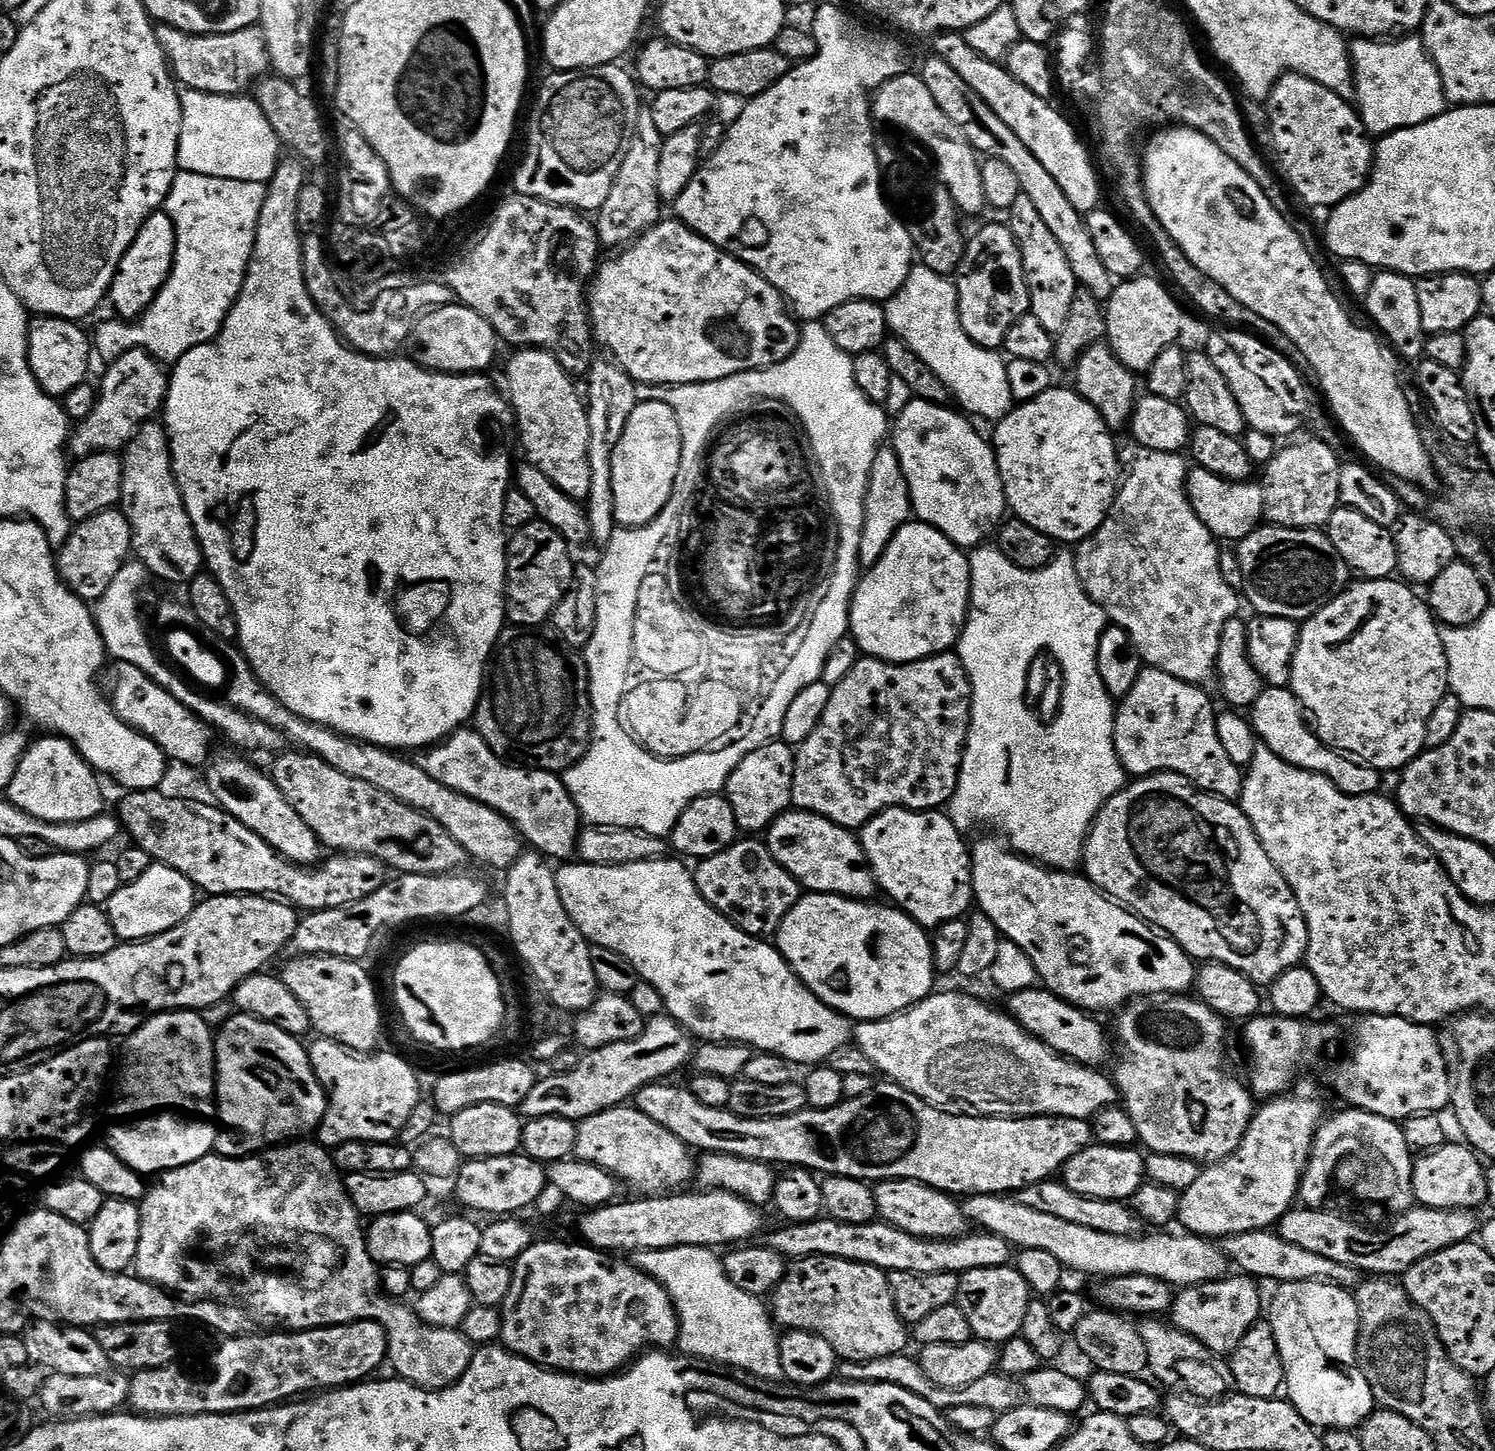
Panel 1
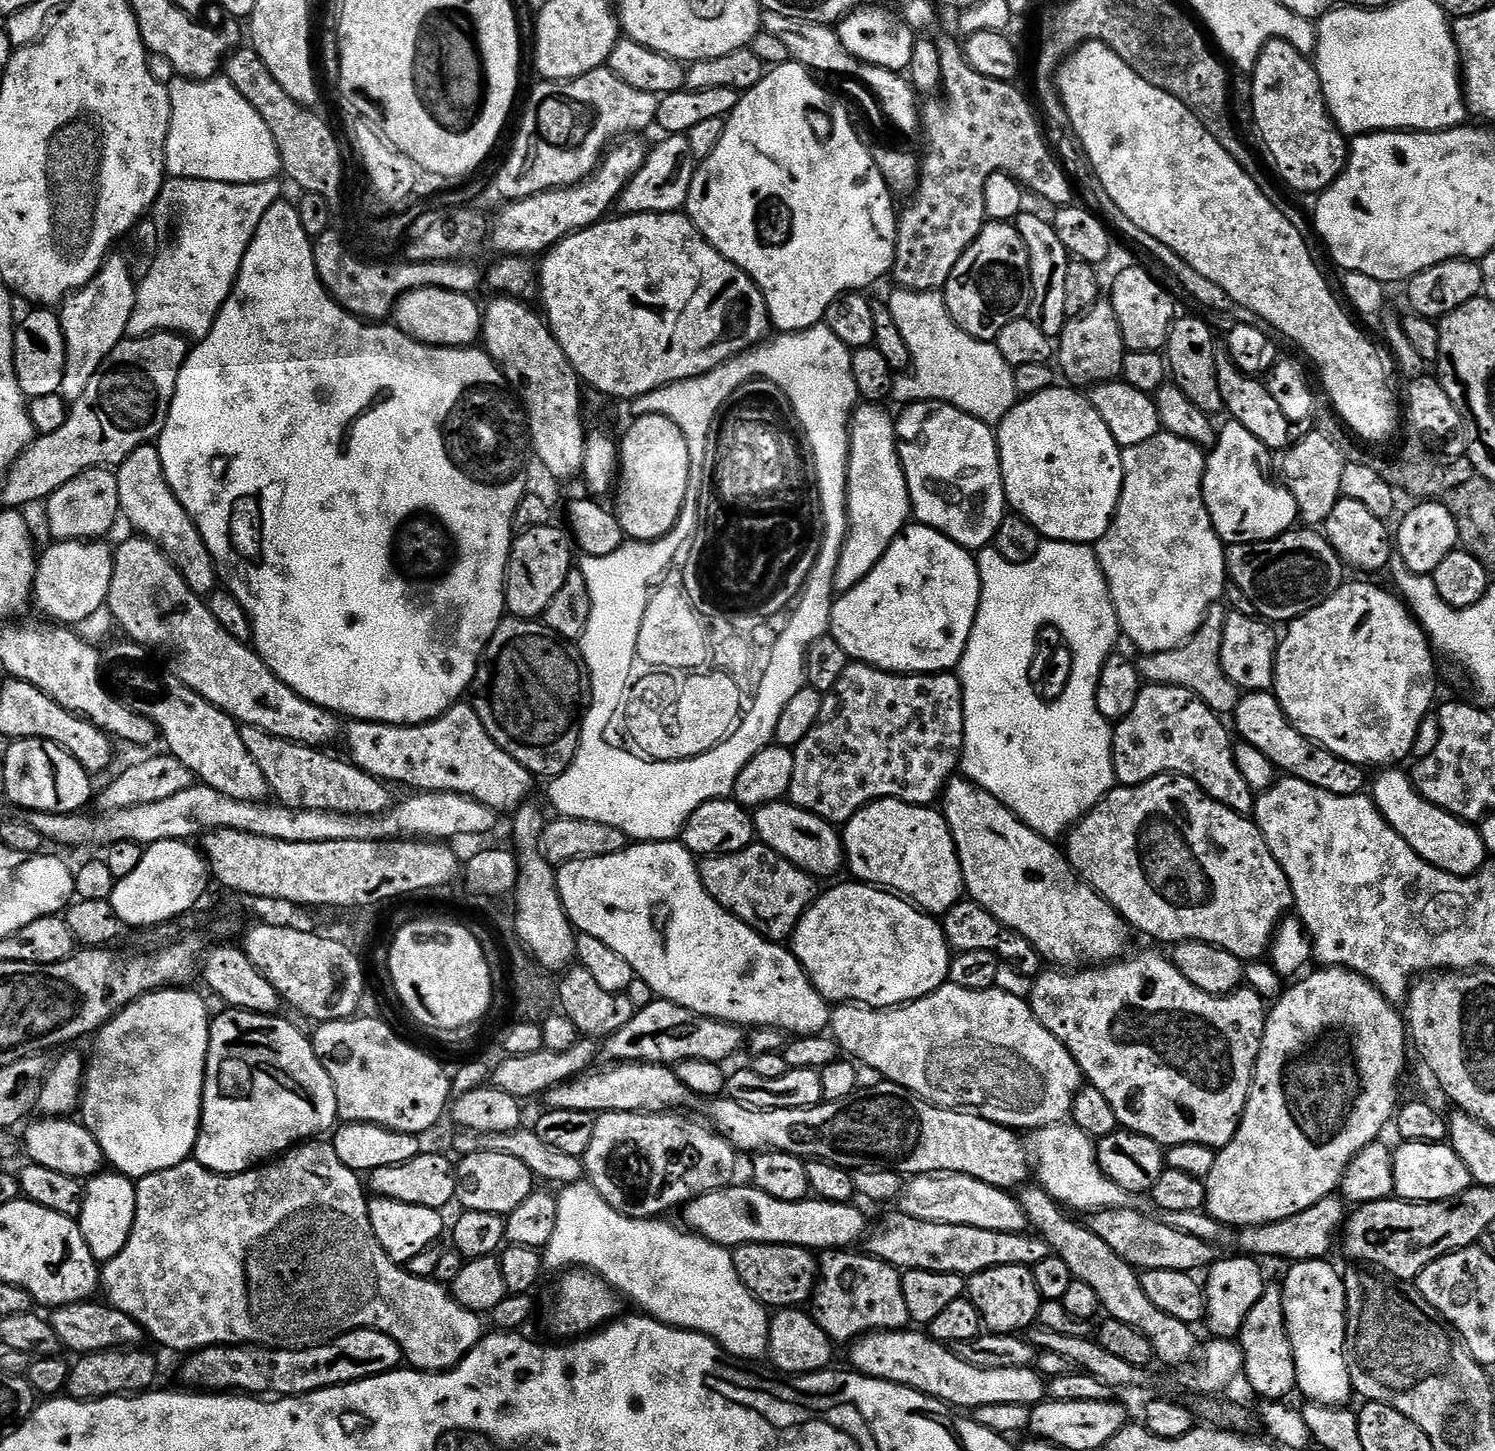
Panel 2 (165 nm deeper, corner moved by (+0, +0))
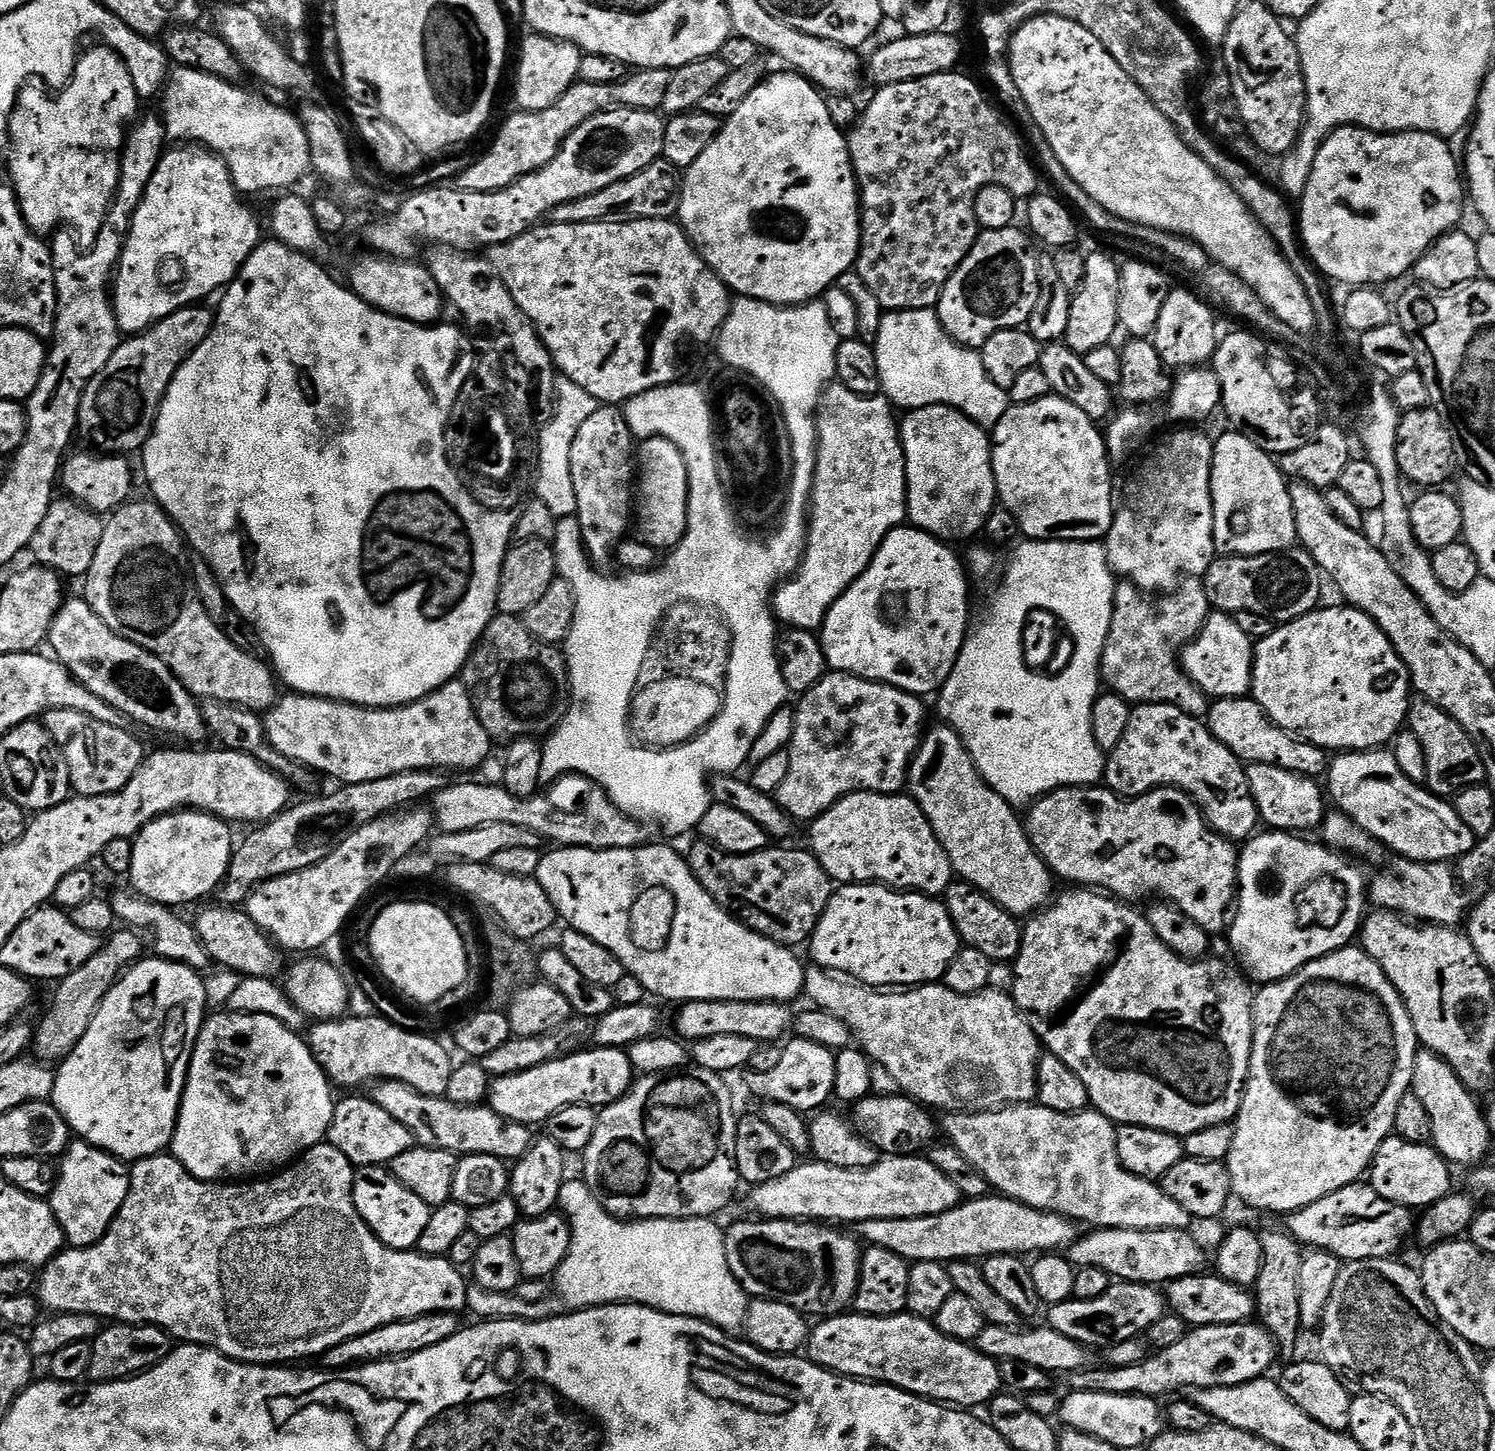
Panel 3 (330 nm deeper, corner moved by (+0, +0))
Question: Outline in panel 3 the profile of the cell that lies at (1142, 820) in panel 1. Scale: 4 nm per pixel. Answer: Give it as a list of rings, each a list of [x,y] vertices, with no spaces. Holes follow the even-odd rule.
[[[1107,786],[1059,788],[1041,796],[1027,812],[1028,840],[1059,879],[1061,876],[1069,880],[1069,885],[1099,890],[1125,902],[1155,898],[1173,904],[1179,912],[1194,918],[1194,922],[1209,934],[1225,931],[1230,909],[1238,895],[1238,848],[1233,841],[1208,827],[1200,807],[1187,792],[1178,788],[1155,788],[1145,796],[1125,798],[1117,796]]]

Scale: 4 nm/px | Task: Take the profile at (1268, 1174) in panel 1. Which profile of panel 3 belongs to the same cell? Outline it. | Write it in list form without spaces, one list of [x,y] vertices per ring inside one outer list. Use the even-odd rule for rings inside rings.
[[[1359,946],[1341,948],[1328,956],[1310,962],[1305,968],[1298,969],[1293,976],[1287,976],[1276,984],[1263,985],[1255,993],[1256,1005],[1252,1007],[1254,1022],[1254,1038],[1252,1039],[1252,1057],[1248,1082],[1244,1085],[1244,1101],[1240,1103],[1240,1113],[1236,1115],[1234,1142],[1230,1146],[1230,1154],[1226,1161],[1233,1197],[1260,1212],[1297,1212],[1300,1208],[1318,1202],[1318,1198],[1326,1198],[1326,1194],[1334,1194],[1334,1190],[1357,1183],[1360,1176],[1369,1171],[1372,1159],[1376,1157],[1378,1146],[1393,1135],[1394,1113],[1398,1111],[1398,1102],[1410,1091],[1414,1078],[1414,1058],[1418,1051],[1416,1031],[1410,1022],[1410,1014],[1404,1005],[1404,999],[1394,990],[1390,978]]]

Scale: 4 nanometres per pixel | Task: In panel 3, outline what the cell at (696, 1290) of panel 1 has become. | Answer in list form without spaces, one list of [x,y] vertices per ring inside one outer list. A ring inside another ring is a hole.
[[[572,1178],[565,1179],[562,1186],[562,1194],[560,1195],[560,1203],[558,1205],[559,1211],[568,1220],[569,1226],[572,1227],[572,1241],[570,1242],[570,1250],[566,1254],[566,1258],[558,1266],[558,1270],[554,1273],[554,1281],[556,1280],[556,1288],[554,1284],[554,1296],[560,1300],[552,1300],[553,1298],[546,1298],[537,1304],[522,1304],[520,1299],[514,1294],[505,1294],[502,1292],[491,1292],[490,1290],[482,1290],[482,1286],[473,1283],[468,1290],[468,1306],[467,1311],[473,1312],[476,1318],[481,1321],[487,1322],[489,1320],[549,1320],[552,1316],[560,1313],[575,1312],[581,1308],[600,1308],[604,1304],[642,1304],[646,1308],[656,1308],[659,1312],[666,1312],[669,1316],[689,1316],[695,1320],[705,1320],[708,1324],[713,1324],[715,1328],[720,1328],[729,1334],[736,1334],[736,1332],[745,1327],[748,1322],[748,1306],[750,1297],[745,1292],[744,1287],[736,1281],[734,1274],[730,1270],[730,1266],[726,1262],[726,1246],[724,1245],[723,1227],[719,1228],[715,1223],[717,1222],[712,1218],[697,1218],[694,1220],[634,1220],[625,1222],[611,1216],[605,1208],[596,1200],[595,1194],[591,1192],[583,1179]]]

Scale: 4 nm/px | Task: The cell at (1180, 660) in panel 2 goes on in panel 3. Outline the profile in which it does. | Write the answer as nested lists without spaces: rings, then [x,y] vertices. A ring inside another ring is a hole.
[[[1185,578],[1173,592],[1163,594],[1145,594],[1133,584],[1120,582],[1116,585],[1114,606],[1110,618],[1110,634],[1100,659],[1100,674],[1103,683],[1117,696],[1135,706],[1137,704],[1169,704],[1178,706],[1195,720],[1204,720],[1208,715],[1210,698],[1197,686],[1188,675],[1178,659],[1181,651],[1202,630],[1214,609],[1210,598],[1206,598],[1204,581],[1200,578]]]

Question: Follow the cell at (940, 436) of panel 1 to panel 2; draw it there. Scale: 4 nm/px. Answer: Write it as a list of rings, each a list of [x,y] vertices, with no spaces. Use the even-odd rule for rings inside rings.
[[[926,400],[909,403],[905,408],[908,409],[896,420],[896,449],[900,452],[915,519],[948,536],[963,548],[979,550],[989,547],[996,539],[996,531],[1008,508],[995,431],[953,404]]]

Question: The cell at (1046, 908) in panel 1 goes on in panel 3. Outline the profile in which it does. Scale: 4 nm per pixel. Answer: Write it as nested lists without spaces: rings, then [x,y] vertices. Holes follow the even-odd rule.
[[[939,726],[940,728],[929,727],[925,731],[919,748],[916,749],[916,755],[912,757],[912,767],[910,769],[910,792],[914,797],[916,804],[924,811],[924,817],[930,822],[930,826],[934,830],[934,834],[940,839],[940,845],[946,850],[946,854],[952,863],[952,871],[965,884],[973,884],[978,890],[982,890],[994,902],[998,902],[998,906],[1002,906],[1012,916],[1017,918],[1028,918],[1033,914],[1045,909],[1054,899],[1054,891],[1052,892],[1052,880],[1054,881],[1054,873],[1051,867],[1039,854],[1034,850],[1034,846],[1028,840],[1028,834],[1025,825],[1016,817],[1017,809],[1006,803],[999,794],[992,789],[989,784],[984,783],[984,777],[976,768],[976,763],[972,760],[972,755],[964,749],[964,743],[960,741],[960,735],[947,726]]]

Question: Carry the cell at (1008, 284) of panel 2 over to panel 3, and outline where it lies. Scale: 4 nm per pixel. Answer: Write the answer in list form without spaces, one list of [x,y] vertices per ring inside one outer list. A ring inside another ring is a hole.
[[[1013,226],[981,231],[970,254],[966,254],[962,266],[954,270],[942,290],[938,305],[940,325],[965,348],[980,349],[998,330],[1024,328],[1038,302],[1038,252],[1032,249],[1029,233],[1018,229]]]

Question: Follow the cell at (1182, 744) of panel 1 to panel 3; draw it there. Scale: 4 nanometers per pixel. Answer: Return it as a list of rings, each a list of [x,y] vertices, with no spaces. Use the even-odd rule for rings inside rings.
[[[1135,705],[1130,714],[1130,723],[1126,725],[1118,746],[1107,753],[1102,780],[1117,796],[1125,798],[1145,796],[1155,788],[1178,788],[1187,792],[1191,800],[1200,807],[1208,827],[1233,842],[1247,841],[1257,831],[1256,824],[1261,823],[1260,811],[1256,809],[1256,803],[1250,794],[1245,761],[1239,760],[1226,746],[1222,746],[1222,742],[1214,738],[1204,720],[1195,720],[1190,714],[1178,710],[1178,706]]]

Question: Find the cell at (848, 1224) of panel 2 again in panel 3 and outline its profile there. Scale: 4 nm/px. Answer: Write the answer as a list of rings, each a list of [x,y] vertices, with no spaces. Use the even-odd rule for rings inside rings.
[[[989,1194],[980,1200],[965,1199],[942,1214],[918,1218],[874,1218],[855,1225],[854,1232],[865,1245],[890,1250],[912,1264],[954,1260],[979,1261],[1009,1254],[1052,1254],[1066,1250],[1078,1237],[1078,1224],[1057,1212],[1043,1212],[1007,1196]]]

